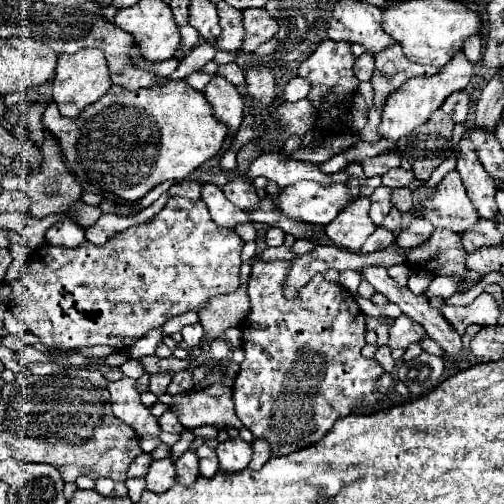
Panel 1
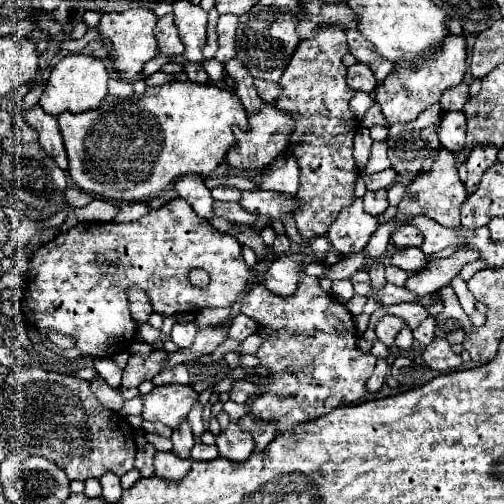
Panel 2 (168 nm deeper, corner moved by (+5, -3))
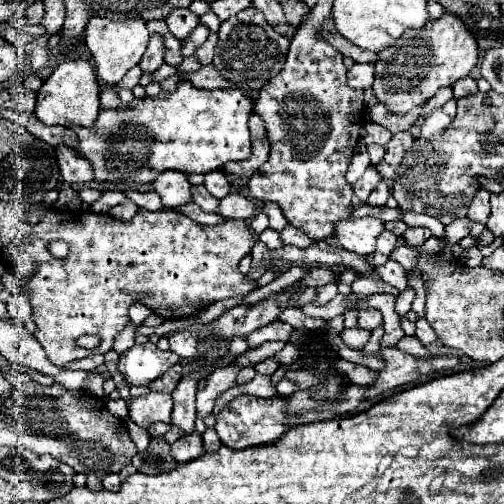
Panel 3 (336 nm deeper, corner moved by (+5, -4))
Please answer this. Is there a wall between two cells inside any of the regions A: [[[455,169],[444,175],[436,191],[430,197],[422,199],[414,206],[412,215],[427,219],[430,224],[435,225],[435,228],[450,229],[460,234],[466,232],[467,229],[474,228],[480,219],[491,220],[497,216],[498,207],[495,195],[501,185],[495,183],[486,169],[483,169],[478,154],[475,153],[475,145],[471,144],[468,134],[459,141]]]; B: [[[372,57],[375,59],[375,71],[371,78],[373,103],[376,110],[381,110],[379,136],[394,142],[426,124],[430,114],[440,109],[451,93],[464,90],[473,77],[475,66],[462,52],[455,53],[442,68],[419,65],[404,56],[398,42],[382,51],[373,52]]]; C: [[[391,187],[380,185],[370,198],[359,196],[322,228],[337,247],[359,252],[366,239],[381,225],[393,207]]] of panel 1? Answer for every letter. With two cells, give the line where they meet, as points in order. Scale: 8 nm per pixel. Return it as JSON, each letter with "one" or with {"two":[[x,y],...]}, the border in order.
{"A":{"two":[[456,169],[467,197],[481,218]]},"B":{"two":[[439,68],[434,74],[412,76],[407,79],[387,96],[381,110]]},"C":{"two":[[370,198],[368,215],[369,219],[376,226]]}}

